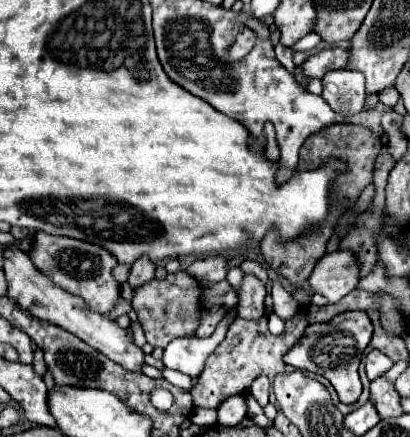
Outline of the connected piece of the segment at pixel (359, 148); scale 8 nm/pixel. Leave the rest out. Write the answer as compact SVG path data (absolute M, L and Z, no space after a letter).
M337 123L337 125L329 125L313 135L309 135L301 147L299 153L299 169L313 169L321 163L325 163L329 157L341 157L349 163L349 173L341 175L341 179L337 179L335 187L333 187L333 197L335 199L349 199L355 201L361 191L371 183L373 179L373 167L375 167L375 159L377 155L383 151L383 143L381 137L375 135L369 127L363 125L351 125L351 123Z

